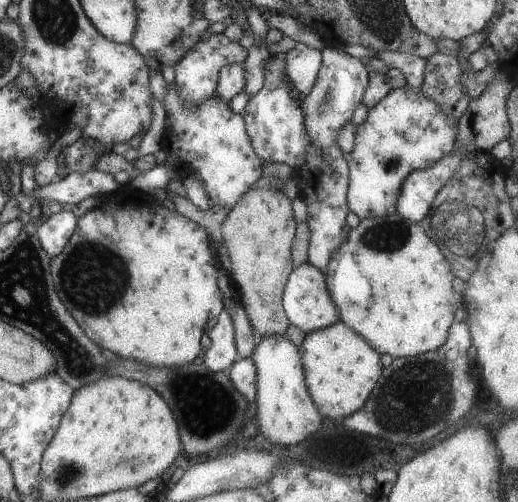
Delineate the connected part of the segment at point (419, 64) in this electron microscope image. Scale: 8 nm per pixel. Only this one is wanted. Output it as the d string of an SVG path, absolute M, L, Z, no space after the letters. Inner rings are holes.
M387 50L374 52L374 56L383 60L388 69L397 68L404 75L406 86L409 88L419 88L423 81L423 70L425 59L413 54L403 54L403 52L387 52Z

